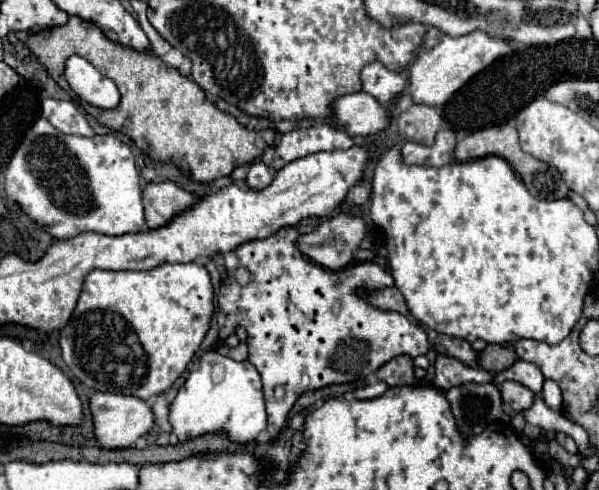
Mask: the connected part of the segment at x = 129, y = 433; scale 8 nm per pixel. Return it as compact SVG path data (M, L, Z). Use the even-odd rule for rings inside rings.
M94 392L90 398L90 412L94 416L94 436L102 448L130 448L134 442L148 434L154 426L154 412L146 400L138 396L110 394L110 392Z

